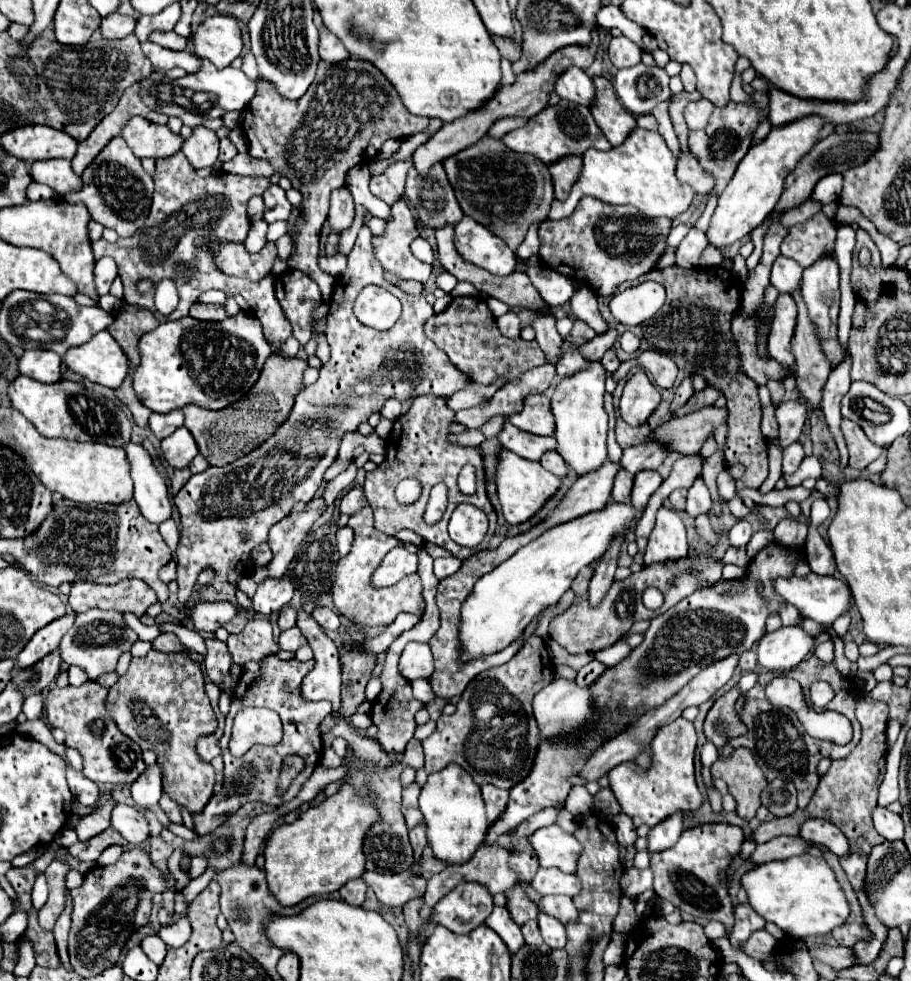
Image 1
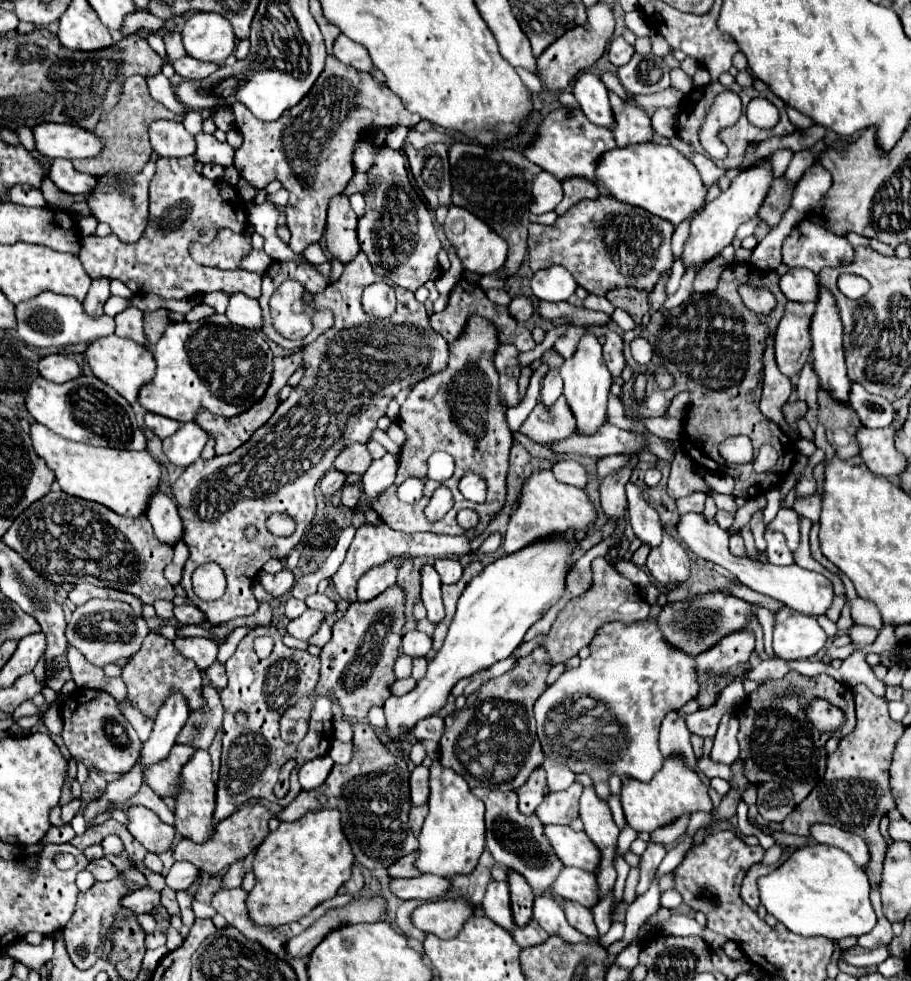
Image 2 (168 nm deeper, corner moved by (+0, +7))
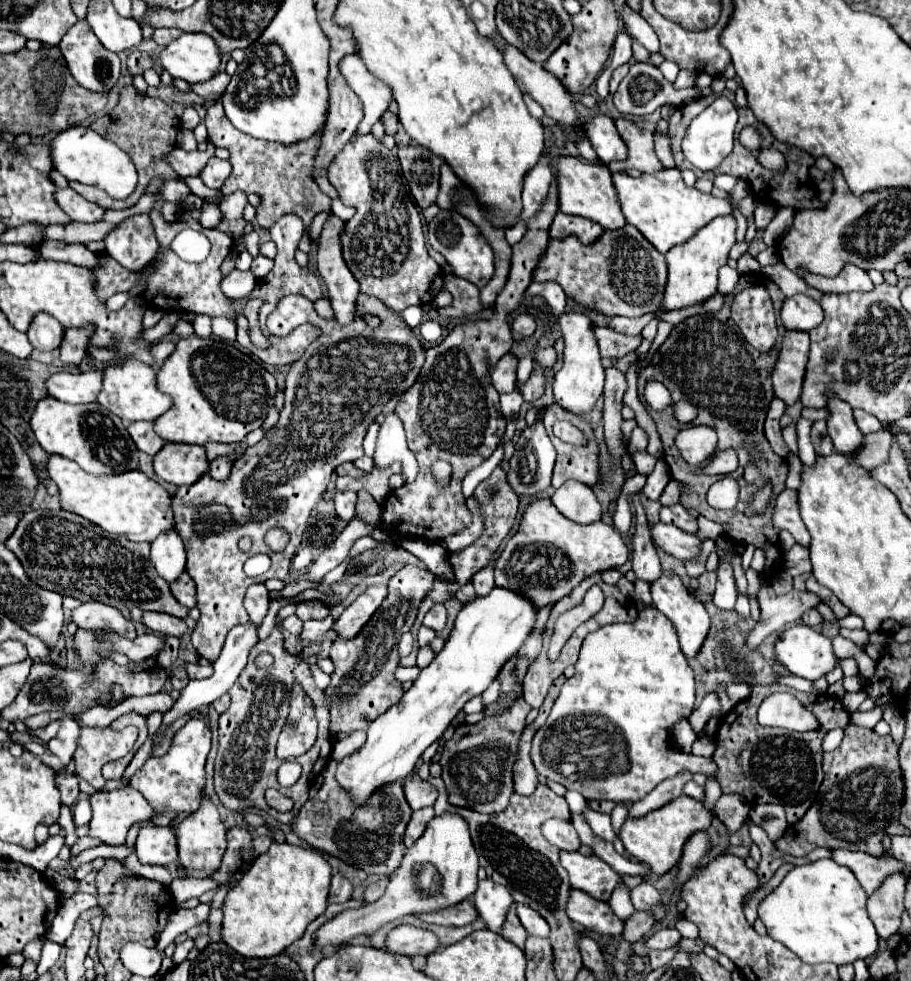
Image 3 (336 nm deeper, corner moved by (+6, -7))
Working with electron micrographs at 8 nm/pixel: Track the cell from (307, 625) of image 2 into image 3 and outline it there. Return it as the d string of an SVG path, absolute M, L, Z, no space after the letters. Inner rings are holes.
M329 614L327 618L323 618L323 620L309 620L309 622L305 622L303 624L303 632L301 632L301 638L307 638L307 640L317 640L317 638L321 638L325 632L329 632L331 630L331 626L333 626L333 616Z

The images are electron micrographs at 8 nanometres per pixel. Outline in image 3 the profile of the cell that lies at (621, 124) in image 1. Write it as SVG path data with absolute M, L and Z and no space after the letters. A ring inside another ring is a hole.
M619 118L615 120L617 132L621 134L623 142L629 148L629 156L623 162L611 162L609 170L611 172L625 172L625 170L641 170L641 172L657 172L663 168L661 160L657 158L655 150L653 150L653 132L637 128L633 122Z

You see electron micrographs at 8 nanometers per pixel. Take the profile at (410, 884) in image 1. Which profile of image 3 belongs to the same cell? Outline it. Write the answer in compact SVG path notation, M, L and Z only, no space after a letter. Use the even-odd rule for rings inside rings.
M463 900L461 904L455 904L451 908L445 908L441 912L433 912L433 914L421 914L421 920L429 922L429 924L439 924L439 926L467 926L475 920L479 920L479 914L475 910L475 906L469 900Z

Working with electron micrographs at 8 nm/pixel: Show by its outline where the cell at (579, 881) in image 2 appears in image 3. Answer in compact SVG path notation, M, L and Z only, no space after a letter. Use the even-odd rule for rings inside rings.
M571 890L567 902L567 916L591 932L609 934L609 936L619 936L625 924L621 918L613 914L607 902L595 900L581 890Z

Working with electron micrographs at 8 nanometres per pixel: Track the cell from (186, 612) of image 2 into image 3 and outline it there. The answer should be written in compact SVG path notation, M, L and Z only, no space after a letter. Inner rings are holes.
M143 612L141 624L153 632L165 634L165 636L183 636L187 632L187 626L181 618L175 618L171 614L163 614L163 612Z

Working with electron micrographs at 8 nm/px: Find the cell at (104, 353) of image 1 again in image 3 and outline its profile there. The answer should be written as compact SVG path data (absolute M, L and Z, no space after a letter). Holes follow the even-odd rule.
M129 360L123 366L109 366L103 378L103 390L99 394L99 404L105 406L109 412L119 414L119 418L129 420L129 422L137 422L137 420L149 420L153 422L155 418L159 418L161 414L165 414L165 410L169 410L173 406L173 400L165 394L161 394L157 390L157 382L155 382L155 370L149 368L143 362L137 360Z

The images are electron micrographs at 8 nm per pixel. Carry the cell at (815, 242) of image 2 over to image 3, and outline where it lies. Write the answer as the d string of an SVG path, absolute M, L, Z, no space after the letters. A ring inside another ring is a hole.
M847 264L839 276L825 278L815 274L803 274L801 276L809 286L821 290L823 294L849 294L849 292L869 292L873 290L873 282L867 276L865 270Z

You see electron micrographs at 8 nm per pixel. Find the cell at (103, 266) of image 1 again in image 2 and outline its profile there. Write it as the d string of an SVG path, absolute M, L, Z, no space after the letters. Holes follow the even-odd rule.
M93 280L89 292L87 292L85 300L83 300L85 312L93 314L93 316L103 314L103 304L105 304L105 300L109 296L111 296L111 292L109 292L109 280Z

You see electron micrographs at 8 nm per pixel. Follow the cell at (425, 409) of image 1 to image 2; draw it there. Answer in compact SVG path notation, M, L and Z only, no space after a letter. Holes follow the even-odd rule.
M475 318L475 320L471 320L469 324L467 324L467 328L465 328L465 332L463 332L463 336L455 342L455 344L451 344L449 346L449 350L451 350L451 356L449 356L449 364L447 364L447 368L443 370L443 372L439 372L439 374L435 374L435 376L429 376L427 380L421 380L419 384L415 384L413 388L411 388L411 392L409 392L409 396L407 396L407 400L403 402L403 406L401 406L401 414L399 414L399 426L403 428L403 432L405 432L405 436L407 436L407 440L405 440L405 444L401 446L401 454L399 454L399 468L397 468L397 478L395 478L395 484L391 486L391 488L387 488L387 492L381 492L379 494L379 500L375 500L375 512L379 514L379 518L385 522L385 524L389 524L393 530L399 530L399 532L435 532L435 534L451 534L451 536L467 536L469 540L473 540L475 536L479 536L487 526L489 526L489 522L491 522L491 518L503 508L503 502L505 502L505 478L507 478L507 468L509 468L509 450L511 450L511 444L513 444L513 434L511 434L511 430L507 428L507 422L505 422L505 410L503 410L503 406L499 404L499 376L497 376L497 370L495 370L495 366L493 366L493 354L495 354L495 348L497 348L497 330L495 330L495 326L493 324L489 324L487 320L483 320L483 318ZM437 450L443 450L443 452L449 452L451 456L453 456L453 460L455 460L455 474L451 476L451 478L447 478L447 488L451 490L451 492L455 492L455 506L447 512L447 516L441 520L441 522L435 522L435 524L429 524L427 520L425 520L425 516L423 516L423 508L427 506L427 502L429 502L429 498L431 498L431 494L433 494L433 490L441 484L441 482L435 482L435 480L427 480L425 478L425 474L427 474L427 460L429 460L429 456L433 454L433 452L437 452ZM467 470L479 470L479 474L487 480L487 500L483 502L483 504L477 504L477 502L469 502L461 492L459 492L459 488L457 488L457 482L459 482L459 478L467 472ZM409 476L419 476L419 478L425 478L425 496L423 496L423 500L421 502L417 502L417 504L405 504L405 502L399 502L397 500L397 496L395 496L395 490L397 490L397 486L405 480L405 478L409 478ZM461 508L473 508L473 510L477 510L479 512L479 526L475 528L475 530L463 530L463 528L459 528L457 526L457 522L455 522L455 514L461 510Z

